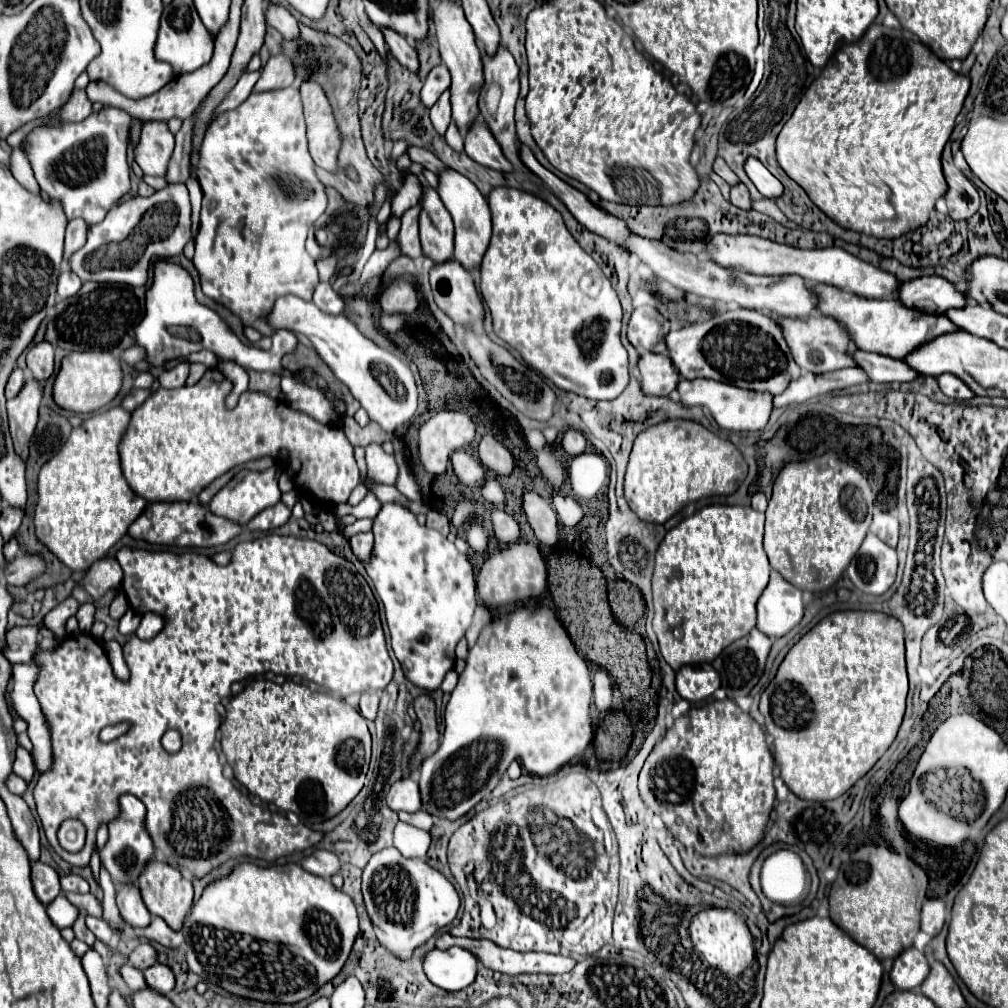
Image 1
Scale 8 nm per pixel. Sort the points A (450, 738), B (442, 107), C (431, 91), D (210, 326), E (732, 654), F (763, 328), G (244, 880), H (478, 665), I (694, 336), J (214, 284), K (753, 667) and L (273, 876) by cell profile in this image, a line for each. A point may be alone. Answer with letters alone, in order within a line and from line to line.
A H
B
C
D
E K
F I
G L
J

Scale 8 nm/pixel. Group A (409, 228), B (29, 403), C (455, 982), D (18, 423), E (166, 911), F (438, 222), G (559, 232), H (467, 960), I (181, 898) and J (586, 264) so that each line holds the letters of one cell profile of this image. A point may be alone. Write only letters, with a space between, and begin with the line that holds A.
A
B D
C H
E I
F
G J

